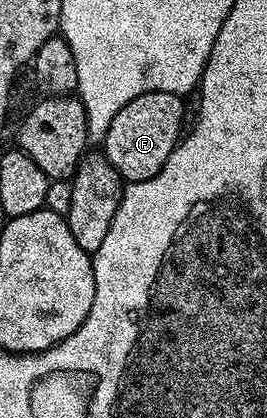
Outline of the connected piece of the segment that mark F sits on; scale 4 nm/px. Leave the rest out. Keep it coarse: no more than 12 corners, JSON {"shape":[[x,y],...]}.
{"shape":[[181,95],[112,117],[100,147],[123,181],[164,169],[184,135]]}

